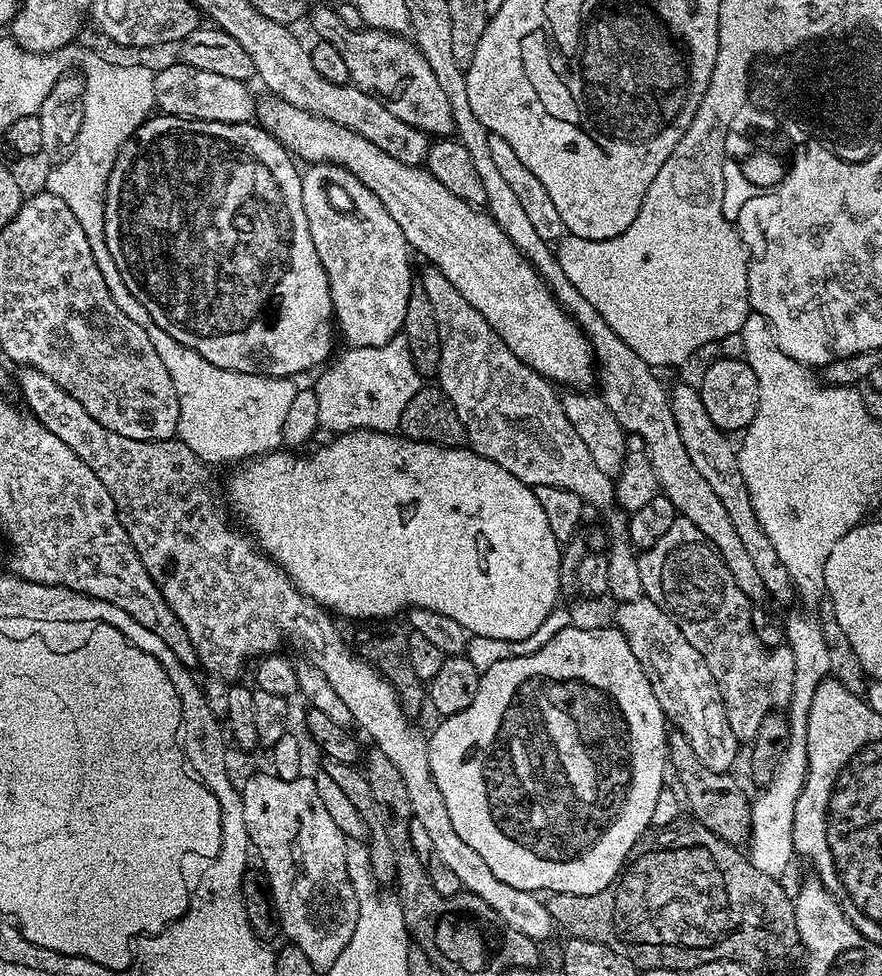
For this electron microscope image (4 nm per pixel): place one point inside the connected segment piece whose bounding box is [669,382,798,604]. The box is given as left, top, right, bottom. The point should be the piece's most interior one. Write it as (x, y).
(714, 456)

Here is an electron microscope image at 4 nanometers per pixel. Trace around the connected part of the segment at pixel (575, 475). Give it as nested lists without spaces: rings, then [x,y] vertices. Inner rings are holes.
[[[428,266],[418,276],[418,284],[424,289],[433,306],[433,316],[437,323],[438,338],[441,340],[441,362],[438,371],[438,386],[446,394],[448,401],[458,410],[458,418],[462,418],[462,426],[468,431],[468,444],[479,454],[498,462],[514,478],[523,484],[535,486],[558,486],[562,490],[574,490],[585,505],[596,508],[613,507],[616,504],[616,486],[613,477],[602,474],[598,466],[594,466],[594,458],[590,458],[590,450],[582,443],[582,438],[574,434],[574,426],[570,426],[570,418],[566,418],[566,410],[562,410],[557,389],[549,381],[540,376],[530,366],[523,364],[519,358],[498,338],[496,331],[454,290],[454,286],[442,274],[442,270]]]

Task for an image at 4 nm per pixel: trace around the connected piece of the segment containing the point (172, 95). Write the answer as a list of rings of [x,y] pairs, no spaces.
[[[183,62],[175,63],[154,75],[156,108],[163,115],[223,124],[247,124],[253,119],[257,101],[252,100],[252,92],[245,81],[210,74],[210,70],[198,70]]]

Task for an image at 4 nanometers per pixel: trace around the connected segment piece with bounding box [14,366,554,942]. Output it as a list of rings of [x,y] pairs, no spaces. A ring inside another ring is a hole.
[[[27,366],[15,373],[14,382],[20,386],[20,394],[28,403],[27,411],[36,417],[36,420],[50,434],[66,442],[90,470],[102,481],[102,486],[110,490],[110,498],[116,507],[118,522],[122,522],[122,530],[130,538],[138,558],[142,558],[142,566],[150,574],[150,578],[160,587],[162,598],[174,610],[178,622],[186,626],[186,634],[194,642],[194,650],[199,667],[205,668],[212,676],[221,676],[228,682],[236,682],[244,663],[255,661],[261,656],[266,656],[277,651],[276,648],[283,640],[289,640],[300,651],[303,659],[309,660],[322,674],[326,674],[326,682],[334,686],[334,690],[342,697],[342,702],[350,709],[353,721],[361,724],[372,735],[375,749],[386,754],[390,762],[398,766],[402,774],[402,782],[406,782],[406,796],[410,798],[410,810],[412,819],[422,822],[422,827],[428,836],[434,841],[434,850],[438,850],[438,858],[450,866],[450,870],[457,876],[461,889],[465,892],[473,892],[506,926],[518,930],[518,934],[526,934],[526,938],[537,942],[544,942],[554,925],[550,918],[550,910],[547,903],[537,893],[518,890],[518,886],[510,886],[502,882],[486,866],[486,862],[462,838],[458,838],[458,830],[454,830],[454,822],[450,822],[450,813],[446,810],[446,802],[442,798],[442,790],[438,790],[438,782],[434,782],[434,774],[430,770],[430,754],[428,753],[428,736],[420,733],[415,728],[413,721],[404,712],[404,707],[398,702],[396,692],[390,686],[390,682],[384,679],[375,666],[368,663],[361,656],[357,656],[349,645],[344,643],[339,627],[334,623],[333,617],[325,609],[316,604],[310,597],[303,596],[296,588],[296,584],[281,568],[268,557],[259,544],[252,539],[247,531],[239,527],[231,528],[229,513],[225,505],[216,501],[212,493],[212,480],[208,477],[209,469],[203,460],[199,460],[180,439],[162,441],[138,441],[133,438],[122,437],[114,434],[96,422],[83,409],[78,402],[54,378],[46,378],[42,370]]]

